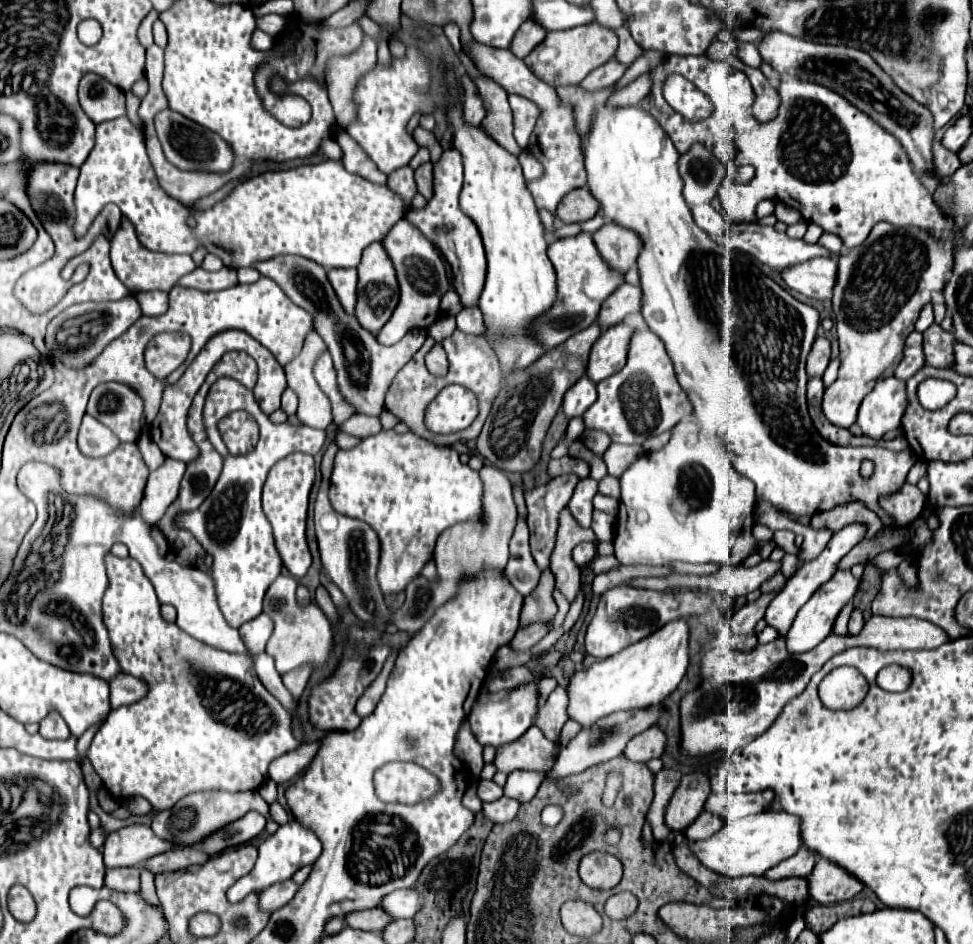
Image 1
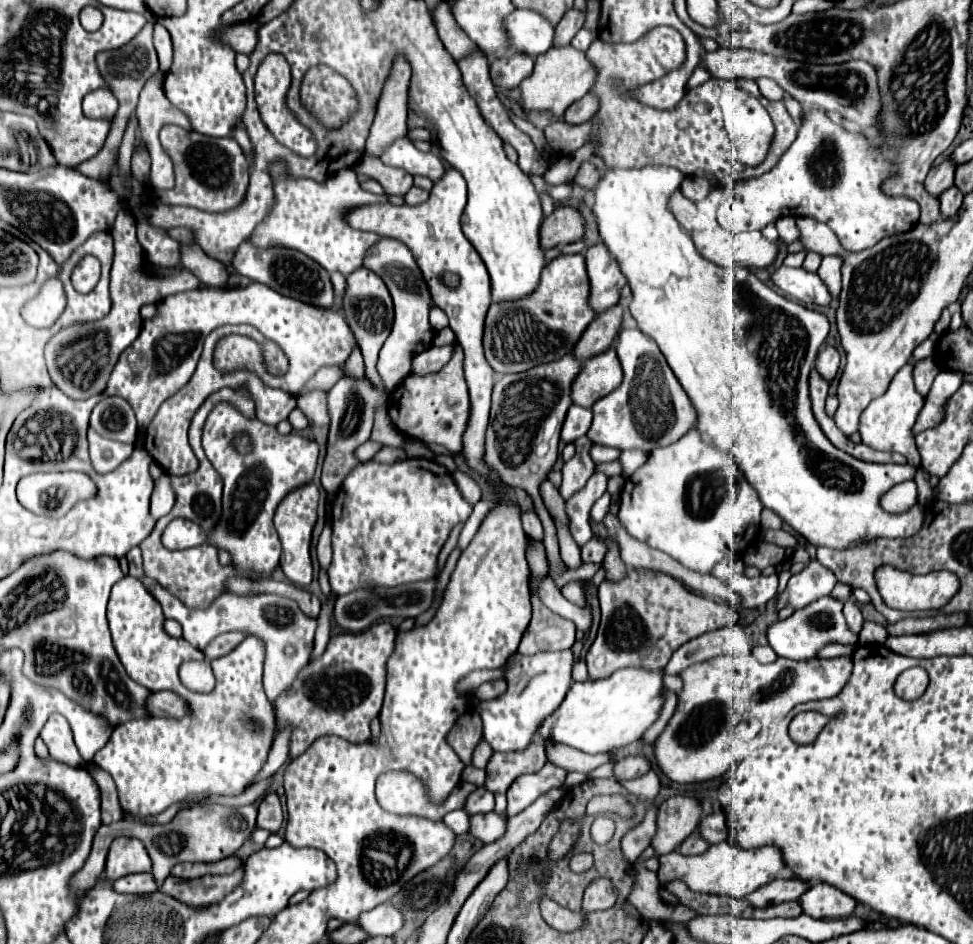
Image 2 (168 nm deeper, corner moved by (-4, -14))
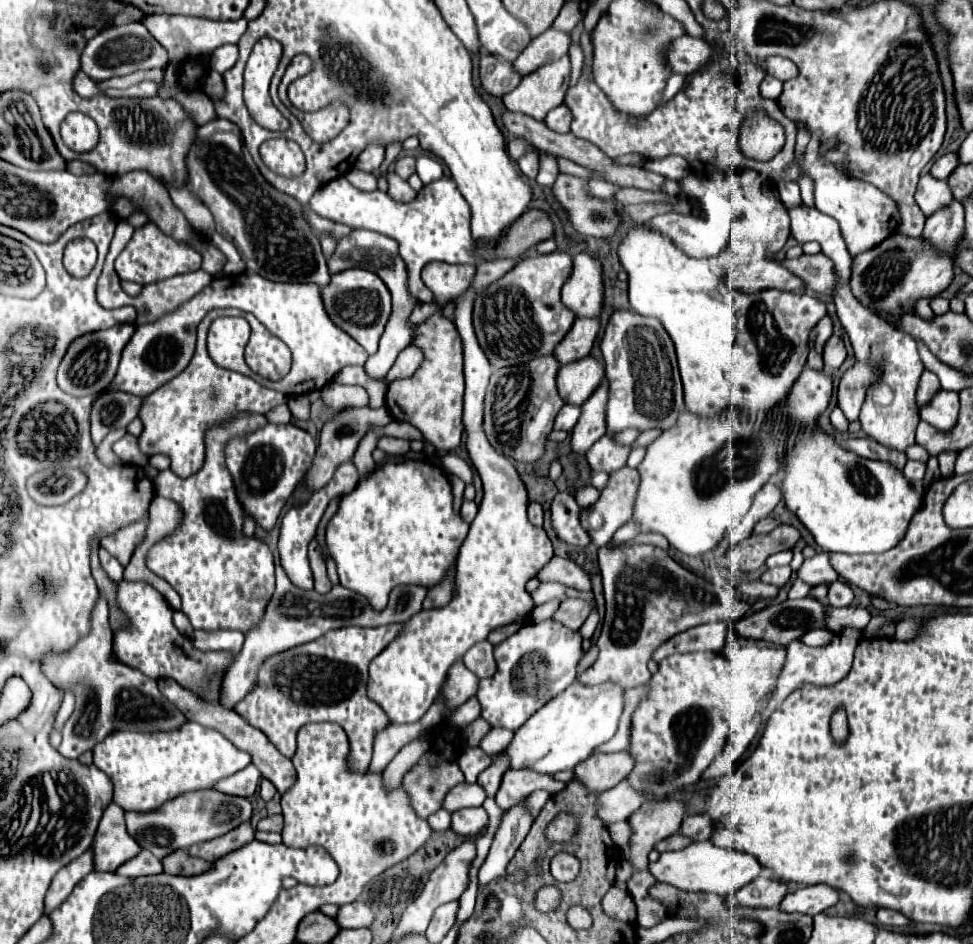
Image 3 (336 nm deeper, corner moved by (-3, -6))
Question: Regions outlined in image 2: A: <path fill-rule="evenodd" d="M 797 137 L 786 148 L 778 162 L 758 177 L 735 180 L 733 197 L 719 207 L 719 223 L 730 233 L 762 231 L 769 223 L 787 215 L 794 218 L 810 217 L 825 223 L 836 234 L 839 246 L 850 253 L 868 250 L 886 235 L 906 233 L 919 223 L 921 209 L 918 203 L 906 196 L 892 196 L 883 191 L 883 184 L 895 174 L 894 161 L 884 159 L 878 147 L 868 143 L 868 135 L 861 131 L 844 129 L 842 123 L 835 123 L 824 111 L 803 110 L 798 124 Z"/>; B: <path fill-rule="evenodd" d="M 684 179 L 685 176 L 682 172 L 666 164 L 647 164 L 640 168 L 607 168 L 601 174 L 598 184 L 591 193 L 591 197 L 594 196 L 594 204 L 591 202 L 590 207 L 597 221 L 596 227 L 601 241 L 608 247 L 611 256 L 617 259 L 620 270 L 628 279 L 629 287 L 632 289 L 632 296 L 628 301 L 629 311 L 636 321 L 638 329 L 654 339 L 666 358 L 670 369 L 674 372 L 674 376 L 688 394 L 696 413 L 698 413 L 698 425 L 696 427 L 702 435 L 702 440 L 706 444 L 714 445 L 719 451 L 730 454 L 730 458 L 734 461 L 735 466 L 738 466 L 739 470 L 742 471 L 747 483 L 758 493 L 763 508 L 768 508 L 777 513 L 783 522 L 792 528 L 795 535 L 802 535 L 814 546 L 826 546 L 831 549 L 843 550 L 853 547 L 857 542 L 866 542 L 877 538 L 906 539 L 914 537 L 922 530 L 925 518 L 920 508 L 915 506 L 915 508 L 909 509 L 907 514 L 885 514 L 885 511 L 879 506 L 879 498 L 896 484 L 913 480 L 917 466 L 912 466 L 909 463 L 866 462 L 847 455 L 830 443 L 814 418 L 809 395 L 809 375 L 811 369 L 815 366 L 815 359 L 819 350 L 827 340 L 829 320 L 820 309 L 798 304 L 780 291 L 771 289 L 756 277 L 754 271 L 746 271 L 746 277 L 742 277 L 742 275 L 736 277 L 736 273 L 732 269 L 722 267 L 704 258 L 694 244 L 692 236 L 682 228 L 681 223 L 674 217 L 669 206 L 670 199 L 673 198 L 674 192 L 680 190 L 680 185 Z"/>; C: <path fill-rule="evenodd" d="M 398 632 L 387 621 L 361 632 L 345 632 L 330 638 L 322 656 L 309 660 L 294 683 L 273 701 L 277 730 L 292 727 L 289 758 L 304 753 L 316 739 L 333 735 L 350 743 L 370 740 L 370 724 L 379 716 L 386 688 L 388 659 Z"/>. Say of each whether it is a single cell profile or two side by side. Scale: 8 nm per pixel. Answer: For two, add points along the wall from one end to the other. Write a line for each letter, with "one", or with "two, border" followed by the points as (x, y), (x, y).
A: one
B: one
C: one

